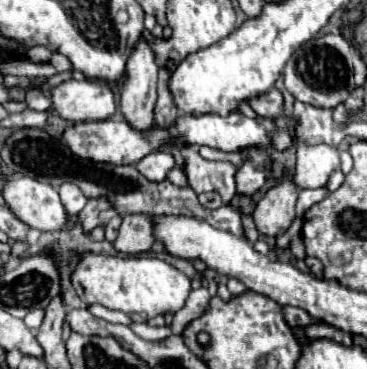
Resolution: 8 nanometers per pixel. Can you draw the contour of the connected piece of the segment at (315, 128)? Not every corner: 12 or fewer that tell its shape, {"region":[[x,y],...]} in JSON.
{"region":[[295,101],[297,139],[337,147],[345,137],[331,109]]}

